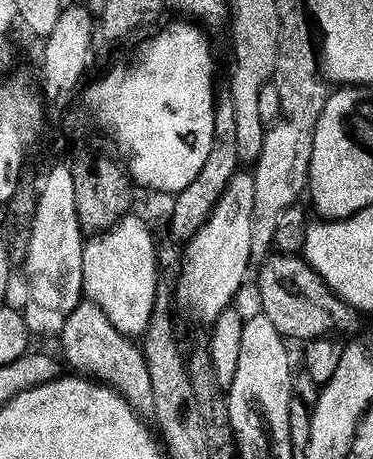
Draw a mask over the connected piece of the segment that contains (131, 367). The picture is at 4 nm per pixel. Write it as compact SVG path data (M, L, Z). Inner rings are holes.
M79 303L78 308L64 321L60 342L63 355L61 358L64 363L66 358L67 365L74 370L71 372L110 387L137 413L153 412L152 383L141 346L118 332L95 303Z

